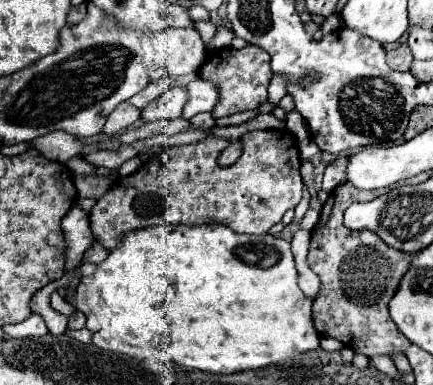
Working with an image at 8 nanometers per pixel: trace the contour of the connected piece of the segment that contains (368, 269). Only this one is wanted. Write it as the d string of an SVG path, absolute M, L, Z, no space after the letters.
M349 183L333 189L321 209L321 219L313 229L307 263L321 279L319 293L313 301L315 327L321 335L335 337L367 357L405 351L409 341L403 333L399 333L399 329L395 329L395 323L387 313L387 305L409 267L411 255L391 249L371 231L349 231L343 225L343 213L353 201L361 201L361 191Z

